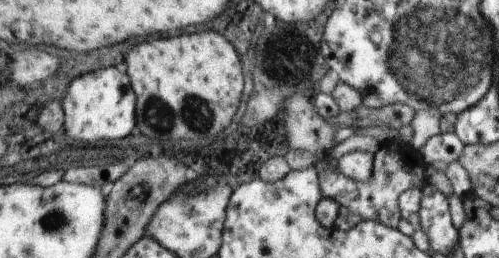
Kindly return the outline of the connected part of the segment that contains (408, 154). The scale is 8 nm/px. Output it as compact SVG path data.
M399 143L393 151L380 145L372 155L372 177L369 182L357 182L341 170L331 166L331 158L325 157L316 163L320 174L320 184L325 198L333 198L339 205L334 227L346 231L359 224L360 221L382 222L385 226L397 229L402 219L399 206L399 196L410 188L419 189L427 184L424 177L424 165L417 150L408 149L407 145Z

